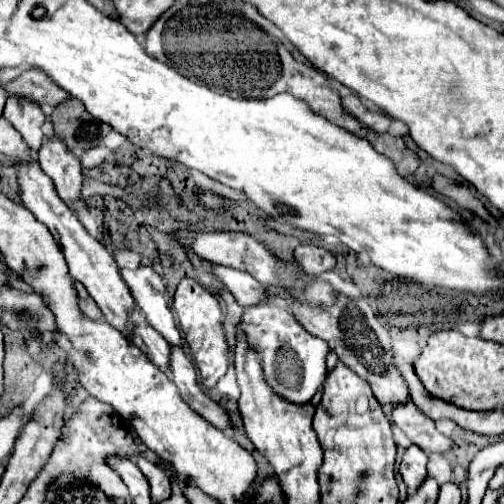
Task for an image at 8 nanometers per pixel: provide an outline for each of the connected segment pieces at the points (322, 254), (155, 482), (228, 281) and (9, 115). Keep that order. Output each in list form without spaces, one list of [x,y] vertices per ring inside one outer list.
[[[300,245],[294,251],[294,263],[298,265],[298,269],[310,277],[318,277],[324,271],[334,269],[336,259],[330,251],[314,247],[314,245]]]
[[[140,457],[140,459],[138,459],[138,467],[140,467],[140,471],[144,473],[144,477],[148,479],[152,501],[154,501],[154,503],[166,501],[166,499],[172,495],[170,479],[168,479],[154,463],[150,463],[146,457]]]
[[[212,265],[212,275],[222,281],[240,305],[248,307],[262,301],[262,285],[252,275],[224,265]]]
[[[8,99],[4,107],[4,117],[12,123],[12,127],[22,135],[24,143],[32,149],[38,151],[42,145],[42,123],[46,115],[42,113],[36,103],[28,103],[26,99]]]

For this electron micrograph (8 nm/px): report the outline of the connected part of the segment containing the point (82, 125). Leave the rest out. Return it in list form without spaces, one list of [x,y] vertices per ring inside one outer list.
[[[78,99],[62,101],[50,115],[50,121],[54,125],[56,137],[72,153],[76,153],[76,149],[80,151],[102,145],[102,123],[92,119]]]

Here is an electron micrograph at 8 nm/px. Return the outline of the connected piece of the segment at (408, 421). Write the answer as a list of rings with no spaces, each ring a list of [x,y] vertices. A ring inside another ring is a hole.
[[[410,401],[408,405],[394,407],[394,423],[406,433],[406,437],[422,447],[428,453],[448,453],[454,449],[454,441],[446,435],[442,435],[436,427],[434,421],[428,419],[416,405]]]

